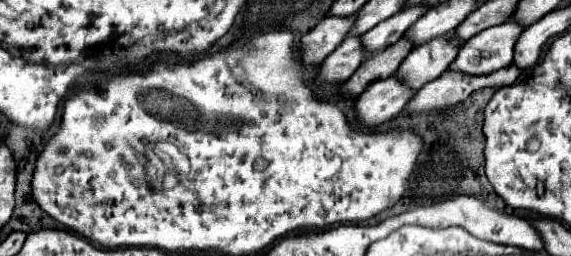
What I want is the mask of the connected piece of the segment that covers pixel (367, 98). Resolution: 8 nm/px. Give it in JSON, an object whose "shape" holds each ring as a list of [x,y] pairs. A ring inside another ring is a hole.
{"shape":[[[397,74],[373,82],[357,100],[357,116],[363,124],[381,124],[397,116],[417,90],[409,88]]]}

